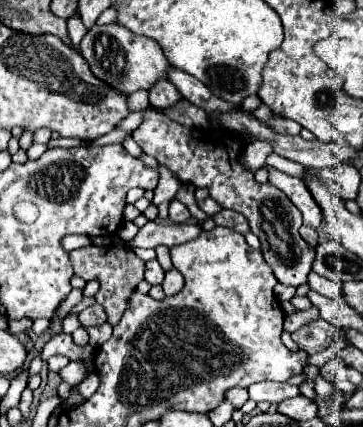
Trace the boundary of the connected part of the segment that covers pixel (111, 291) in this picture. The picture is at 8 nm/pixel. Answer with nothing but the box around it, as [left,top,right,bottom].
[70,245,144,325]

